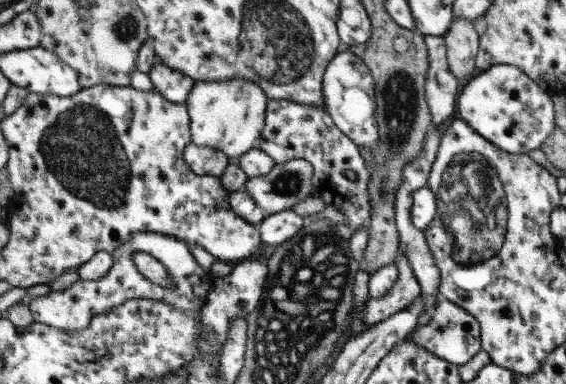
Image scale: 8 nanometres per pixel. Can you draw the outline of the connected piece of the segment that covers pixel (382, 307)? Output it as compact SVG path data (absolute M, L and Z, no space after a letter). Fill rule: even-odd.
M404 255L397 265L400 269L400 278L396 285L384 297L371 297L365 310L364 324L376 326L385 322L398 312L406 310L416 299L420 298L421 285L410 266L408 256Z

